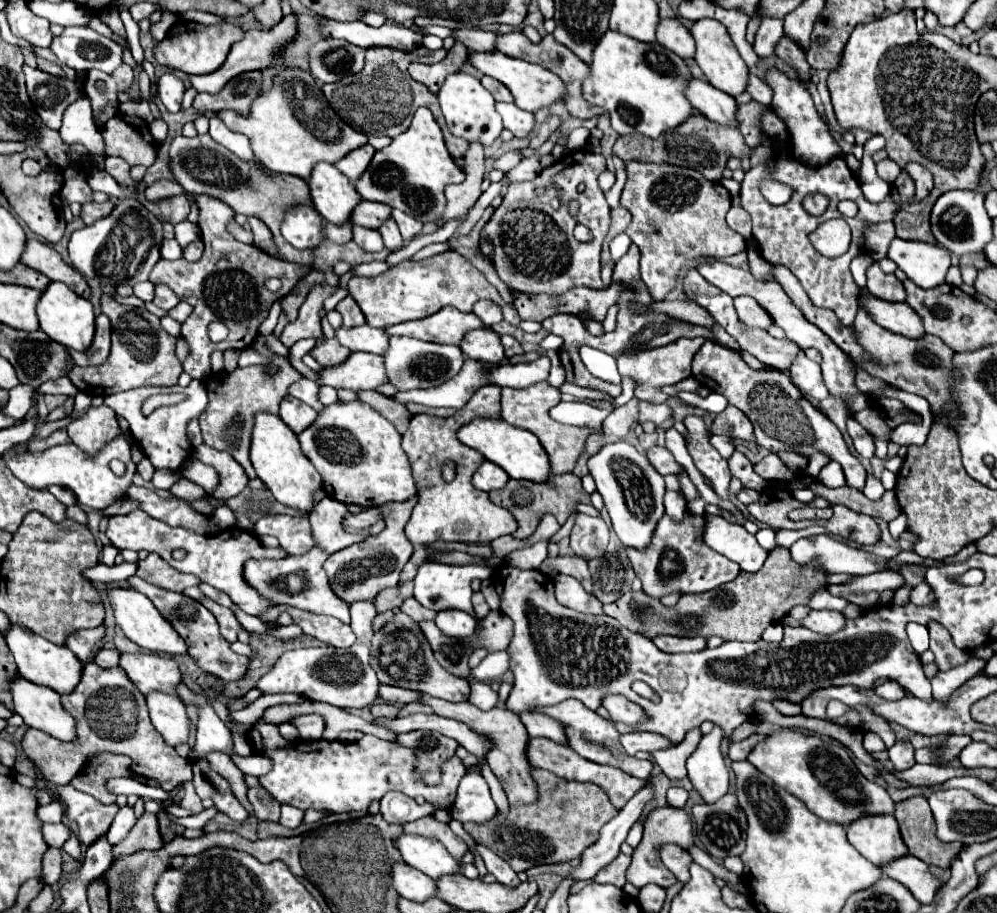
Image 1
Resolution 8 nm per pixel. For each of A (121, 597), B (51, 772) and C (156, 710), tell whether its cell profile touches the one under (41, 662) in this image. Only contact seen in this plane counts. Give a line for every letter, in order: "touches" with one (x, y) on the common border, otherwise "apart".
A: apart
B: touches (75, 686)
C: apart

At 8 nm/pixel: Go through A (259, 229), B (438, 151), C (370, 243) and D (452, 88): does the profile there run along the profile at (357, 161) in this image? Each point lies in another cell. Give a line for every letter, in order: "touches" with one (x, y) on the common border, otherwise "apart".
A: apart
B: touches (365, 168)
C: apart
D: apart

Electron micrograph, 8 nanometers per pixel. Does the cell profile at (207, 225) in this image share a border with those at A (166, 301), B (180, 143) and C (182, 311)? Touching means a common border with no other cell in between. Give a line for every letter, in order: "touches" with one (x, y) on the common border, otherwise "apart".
A: touches (170, 288)
B: touches (217, 199)
C: touches (191, 309)

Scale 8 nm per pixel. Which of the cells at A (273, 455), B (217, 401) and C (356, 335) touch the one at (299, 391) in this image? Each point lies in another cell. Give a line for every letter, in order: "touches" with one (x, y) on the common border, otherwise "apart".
A: apart
B: touches (292, 383)
C: apart

